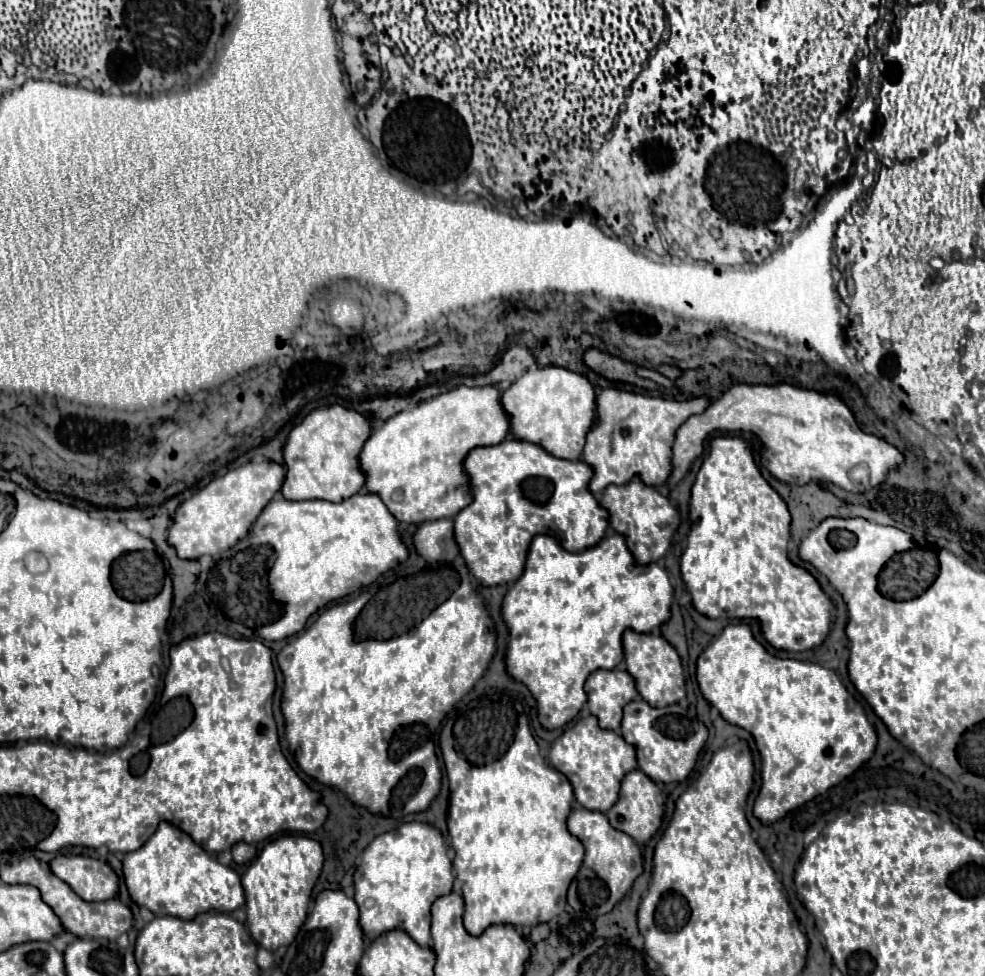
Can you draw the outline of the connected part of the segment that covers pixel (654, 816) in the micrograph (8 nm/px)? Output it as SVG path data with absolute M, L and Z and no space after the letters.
M631 770L623 782L621 782L621 798L619 802L607 812L607 818L611 822L611 826L615 826L617 830L629 834L635 842L645 844L661 826L663 820L663 804L659 802L659 788L657 784L647 778L647 774L643 774L641 770Z

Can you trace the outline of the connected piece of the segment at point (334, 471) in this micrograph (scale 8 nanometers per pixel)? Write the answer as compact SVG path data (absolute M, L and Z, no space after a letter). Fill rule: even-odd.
M339 404L323 406L307 414L307 418L295 426L285 444L285 482L283 496L287 500L329 500L341 502L351 498L365 486L365 474L359 468L359 452L371 434L371 418L347 410Z

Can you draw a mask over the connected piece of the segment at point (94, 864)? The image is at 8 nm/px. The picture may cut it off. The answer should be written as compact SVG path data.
M59 854L51 860L51 870L63 878L83 900L109 900L119 890L119 878L113 868L97 858Z

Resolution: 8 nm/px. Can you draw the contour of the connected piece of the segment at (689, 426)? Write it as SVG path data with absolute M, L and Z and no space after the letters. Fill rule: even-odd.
M737 384L731 390L727 390L721 398L717 398L705 412L691 416L679 430L673 444L673 474L667 482L667 486L675 486L685 474L689 464L703 452L703 442L709 432L713 430L725 430L725 432L753 432L761 438L765 450L761 454L761 464L781 482L803 486L807 482L831 482L843 490L849 492L867 492L873 486L881 484L887 474L903 464L903 454L885 442L883 438L877 438L873 434L863 432L851 410L845 406L845 402L833 394L821 394L815 390L795 388L791 384Z

